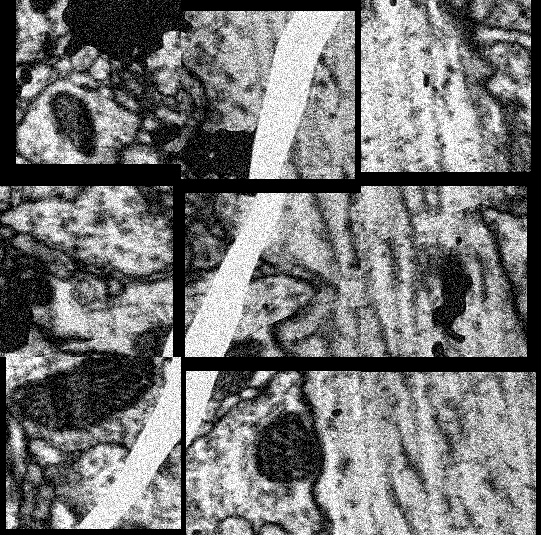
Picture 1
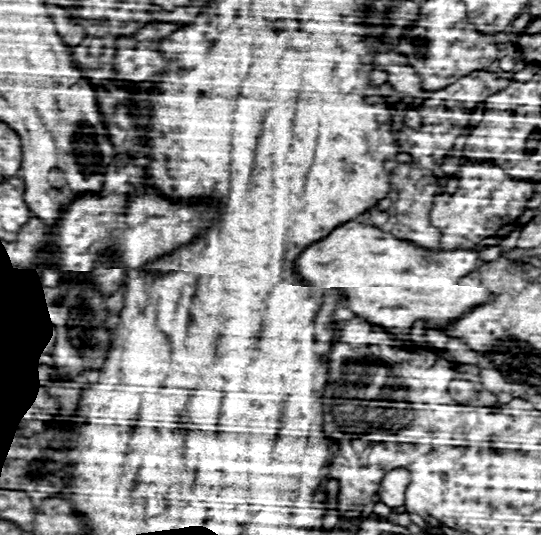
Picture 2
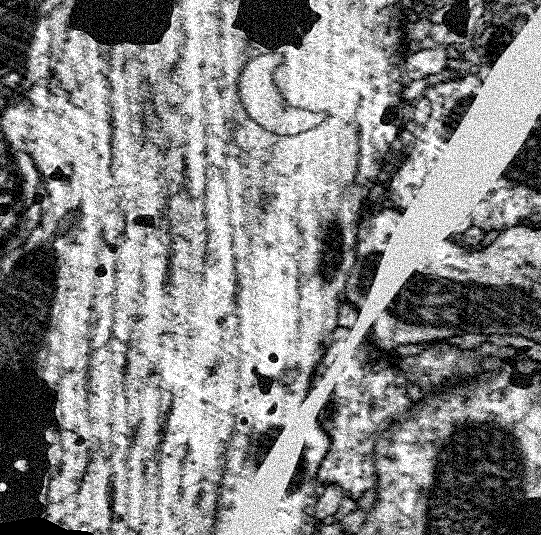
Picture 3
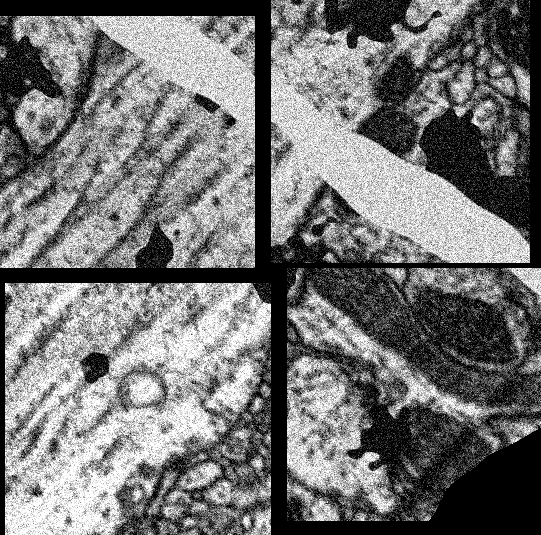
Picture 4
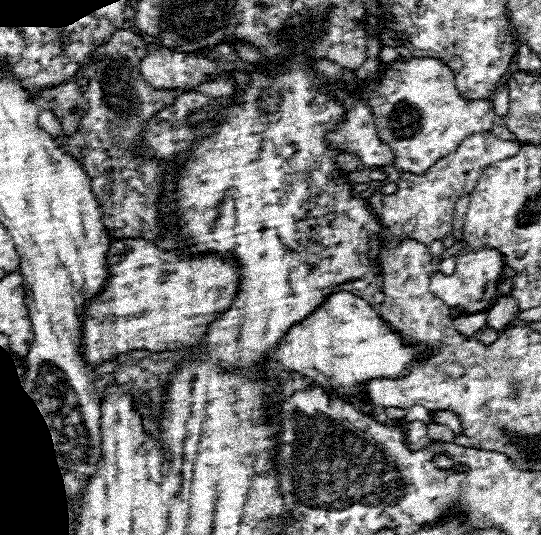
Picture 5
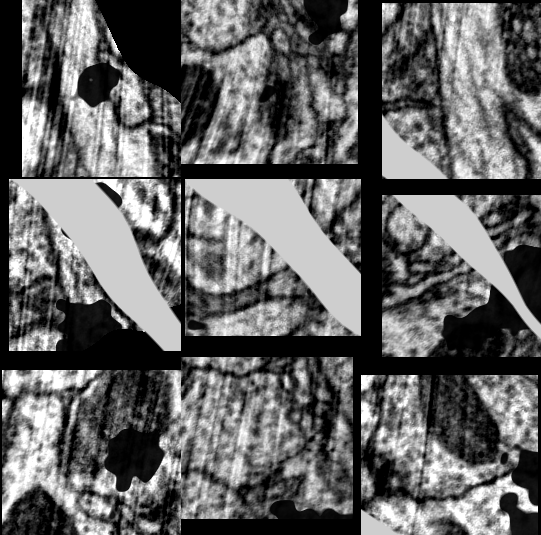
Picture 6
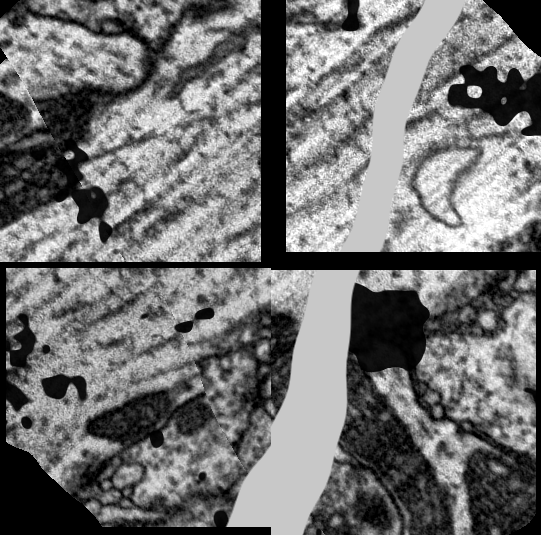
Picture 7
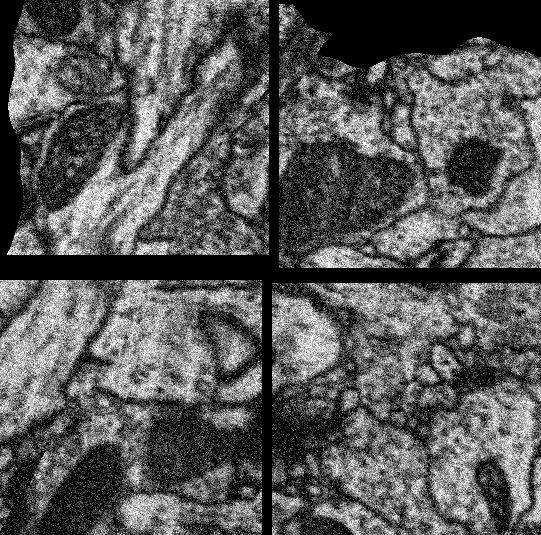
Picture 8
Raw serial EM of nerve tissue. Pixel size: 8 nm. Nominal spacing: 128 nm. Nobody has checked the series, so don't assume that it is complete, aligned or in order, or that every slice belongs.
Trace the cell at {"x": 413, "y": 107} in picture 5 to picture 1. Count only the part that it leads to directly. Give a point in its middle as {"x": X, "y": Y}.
{"x": 166, "y": 58}

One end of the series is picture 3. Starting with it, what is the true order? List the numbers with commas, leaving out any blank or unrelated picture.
3, 7, 4, 1, 2, 5, 8, 6

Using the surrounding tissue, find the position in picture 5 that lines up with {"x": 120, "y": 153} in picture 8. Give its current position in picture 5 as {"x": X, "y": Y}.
{"x": 110, "y": 430}

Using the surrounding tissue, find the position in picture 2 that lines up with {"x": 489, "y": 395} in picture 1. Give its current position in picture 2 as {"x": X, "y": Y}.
{"x": 161, "y": 354}

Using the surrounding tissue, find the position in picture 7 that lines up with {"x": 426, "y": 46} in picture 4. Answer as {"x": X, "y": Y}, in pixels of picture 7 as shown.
{"x": 97, "y": 444}

